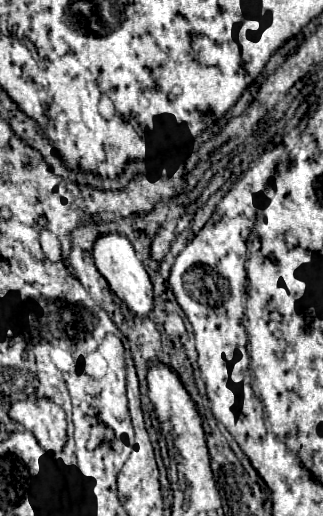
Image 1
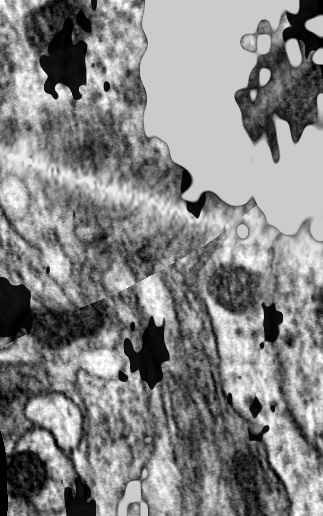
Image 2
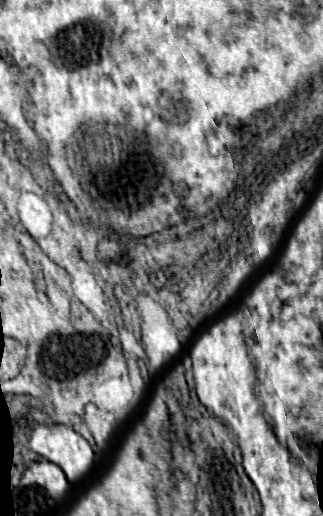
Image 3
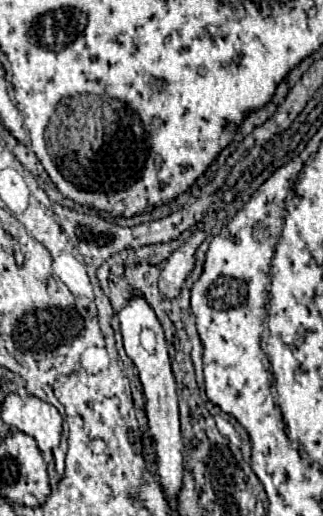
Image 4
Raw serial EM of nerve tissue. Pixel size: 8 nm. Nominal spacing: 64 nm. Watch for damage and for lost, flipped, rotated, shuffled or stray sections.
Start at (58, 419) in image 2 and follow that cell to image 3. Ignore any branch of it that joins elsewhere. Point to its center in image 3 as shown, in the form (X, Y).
(64, 447)

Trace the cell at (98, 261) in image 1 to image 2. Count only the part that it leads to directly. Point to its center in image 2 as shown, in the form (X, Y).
(159, 307)

